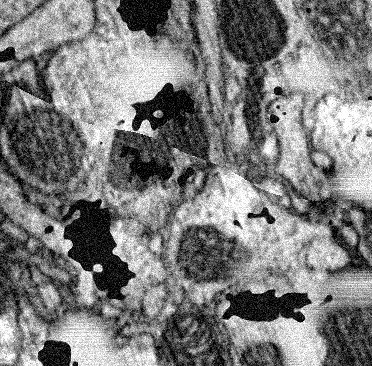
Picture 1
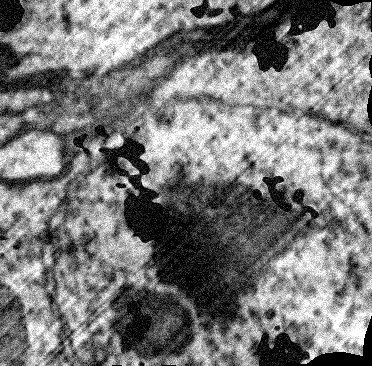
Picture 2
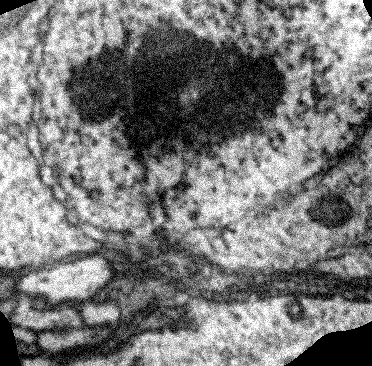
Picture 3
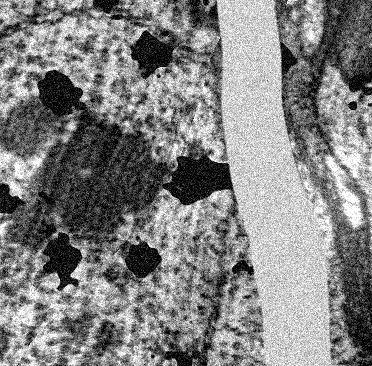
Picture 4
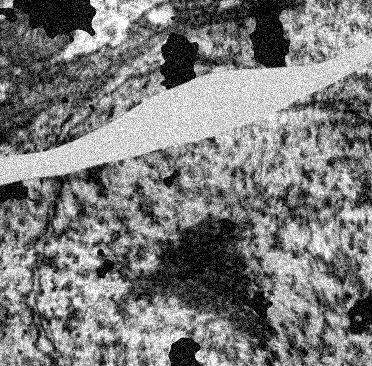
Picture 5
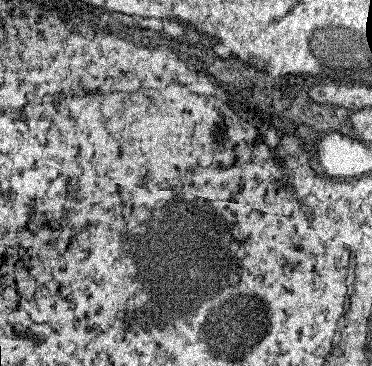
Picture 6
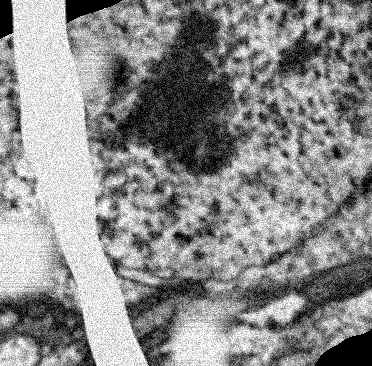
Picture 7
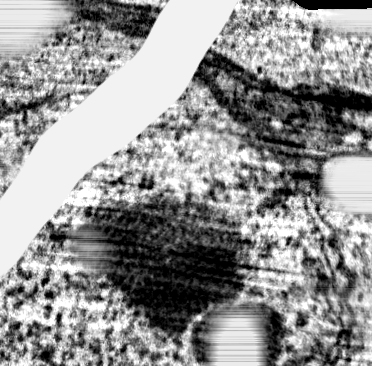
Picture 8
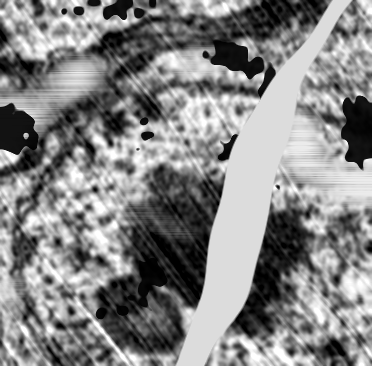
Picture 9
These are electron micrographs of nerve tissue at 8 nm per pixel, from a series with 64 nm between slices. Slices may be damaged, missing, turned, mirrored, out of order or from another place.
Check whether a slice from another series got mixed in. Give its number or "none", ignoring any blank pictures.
1

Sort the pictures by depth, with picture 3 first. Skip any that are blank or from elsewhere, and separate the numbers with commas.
3, 8, 2, 9, 6, 4, 7, 5

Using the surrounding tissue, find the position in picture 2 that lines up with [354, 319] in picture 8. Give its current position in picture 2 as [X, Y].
[48, 290]

